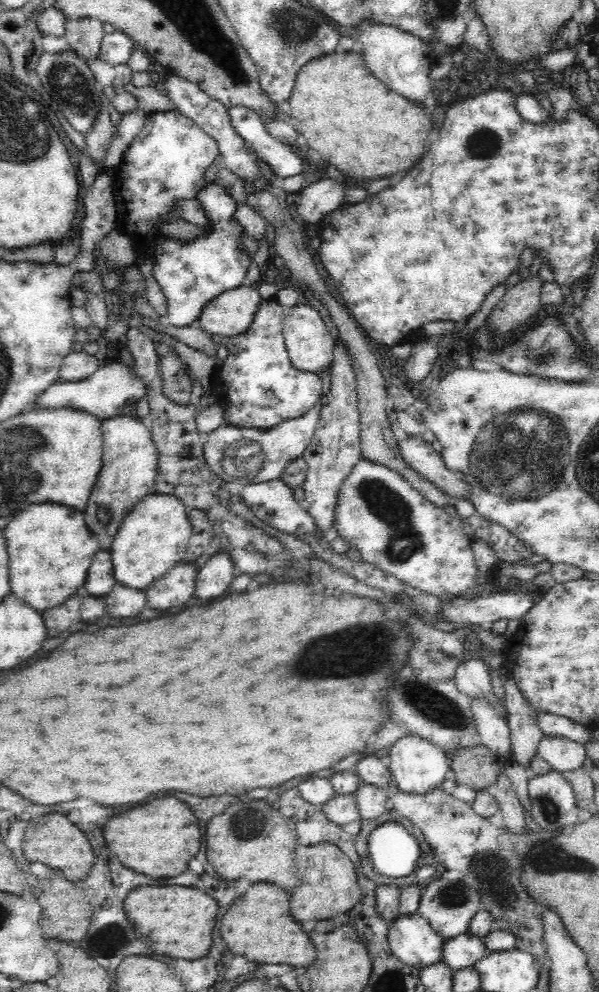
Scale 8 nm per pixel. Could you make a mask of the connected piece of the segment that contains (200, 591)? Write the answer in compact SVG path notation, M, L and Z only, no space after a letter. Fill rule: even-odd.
M225 552L210 557L197 572L194 596L200 600L212 600L222 596L235 577L233 568L231 558Z

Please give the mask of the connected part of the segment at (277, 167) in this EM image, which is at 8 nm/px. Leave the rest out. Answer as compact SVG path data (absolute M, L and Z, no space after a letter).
M243 106L228 109L230 125L244 144L259 160L271 170L278 180L296 176L302 172L304 161L294 153L294 149L283 145L278 139L270 135L265 128L263 119L254 110Z

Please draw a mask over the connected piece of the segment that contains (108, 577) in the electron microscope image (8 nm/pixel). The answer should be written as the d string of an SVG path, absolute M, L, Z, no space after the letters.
M109 549L100 550L94 556L94 562L88 570L86 582L84 582L84 590L90 596L104 596L108 594L116 584L114 576L112 576L112 562L110 562Z

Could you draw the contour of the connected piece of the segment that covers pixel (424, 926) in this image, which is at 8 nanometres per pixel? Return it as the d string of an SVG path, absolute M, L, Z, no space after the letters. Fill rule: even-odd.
M417 912L398 915L387 930L390 953L412 968L426 968L442 957L442 939Z

